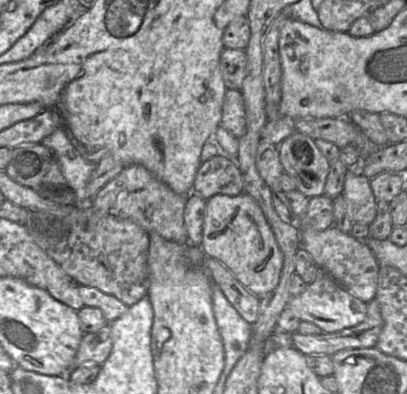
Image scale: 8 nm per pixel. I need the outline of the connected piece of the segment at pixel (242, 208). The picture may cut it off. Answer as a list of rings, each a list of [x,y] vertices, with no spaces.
[[[247,193],[236,196],[217,194],[206,200],[201,249],[227,267],[238,281],[259,298],[276,288],[283,268],[283,253],[259,204]]]

